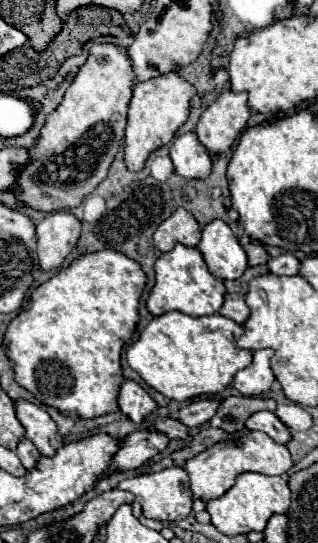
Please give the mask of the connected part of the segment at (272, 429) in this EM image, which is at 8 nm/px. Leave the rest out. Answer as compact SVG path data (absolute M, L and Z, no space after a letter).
M255 412L247 420L249 430L265 432L269 438L273 438L277 444L287 444L291 440L289 428L275 416L275 412Z

